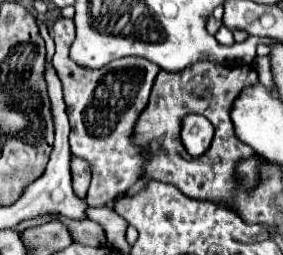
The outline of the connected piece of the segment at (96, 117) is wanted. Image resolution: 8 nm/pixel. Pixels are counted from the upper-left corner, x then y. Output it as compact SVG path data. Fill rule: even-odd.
M58 18L54 22L52 38L56 42L52 64L62 78L66 112L70 118L70 150L74 156L86 158L94 172L86 194L86 204L94 208L104 206L144 176L144 166L150 160L150 152L134 142L134 128L138 116L148 106L150 88L160 72L160 66L136 56L114 60L96 70L76 64L68 54L70 44L74 42L74 20L70 18Z

